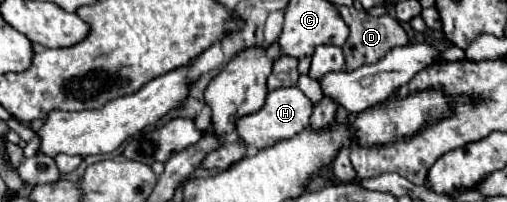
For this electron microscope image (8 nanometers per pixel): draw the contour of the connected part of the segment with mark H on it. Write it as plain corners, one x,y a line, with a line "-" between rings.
280,87
280,89
268,91
266,103
264,103
264,107
260,111
238,119
238,123
236,123
238,137
244,139
248,147
256,147
256,149
272,147
278,141
292,139
302,129
306,129
306,125
310,125
312,107
314,107
312,101
298,87

